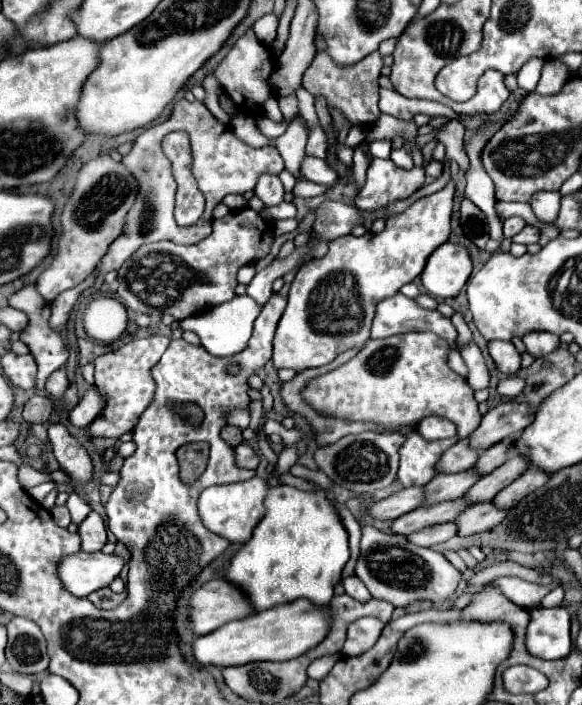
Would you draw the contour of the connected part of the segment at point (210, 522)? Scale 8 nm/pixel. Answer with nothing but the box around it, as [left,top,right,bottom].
[199,475,269,543]

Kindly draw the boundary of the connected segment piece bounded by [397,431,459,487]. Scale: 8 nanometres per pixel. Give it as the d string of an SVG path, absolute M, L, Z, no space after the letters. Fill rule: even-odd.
M417 431L405 435L405 443L399 449L399 473L397 479L403 487L425 485L435 477L435 465L445 449L455 445L459 437L443 441L425 441Z

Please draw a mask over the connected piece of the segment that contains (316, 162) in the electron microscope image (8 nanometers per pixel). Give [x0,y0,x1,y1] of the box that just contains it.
[301,157,337,185]

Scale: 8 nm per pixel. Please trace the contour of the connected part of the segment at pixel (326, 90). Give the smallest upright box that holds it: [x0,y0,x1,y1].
[303,51,383,125]

